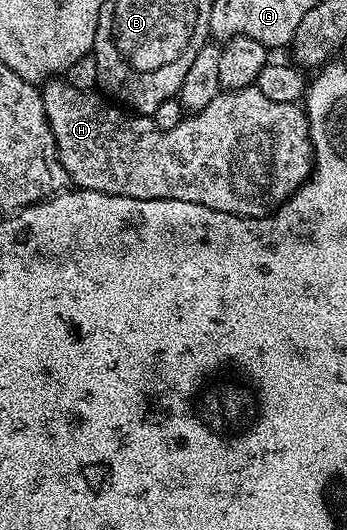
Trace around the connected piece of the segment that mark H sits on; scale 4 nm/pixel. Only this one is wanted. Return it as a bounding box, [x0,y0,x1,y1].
[41,77,314,219]

